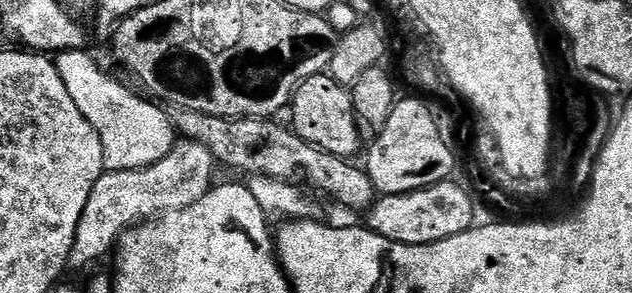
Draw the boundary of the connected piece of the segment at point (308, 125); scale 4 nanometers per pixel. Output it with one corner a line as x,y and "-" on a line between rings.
322,75
307,79
293,92
293,100
288,106
287,114
293,122
291,128
307,143
319,147
336,157
356,158
361,149
362,126
353,109
353,94
331,75

